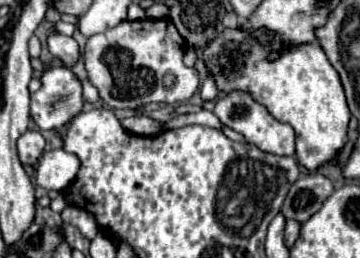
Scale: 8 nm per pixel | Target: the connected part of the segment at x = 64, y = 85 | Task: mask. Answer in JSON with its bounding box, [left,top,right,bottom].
[30,68,84,130]

